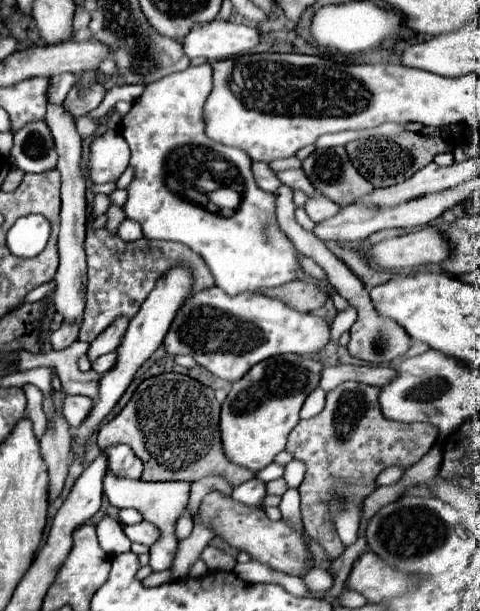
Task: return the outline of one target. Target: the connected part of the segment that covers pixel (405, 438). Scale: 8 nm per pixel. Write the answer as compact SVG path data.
M345 381L343 385L327 393L325 409L319 415L311 419L301 419L299 425L295 425L293 431L289 433L287 451L291 451L295 459L305 461L307 465L305 479L299 485L303 527L305 527L305 533L327 551L329 559L337 559L345 551L333 525L333 515L339 511L341 503L363 501L375 489L375 479L383 469L387 467L401 467L403 471L409 469L435 445L439 435L437 427L429 423L399 423L399 421L385 419L379 407L379 393L381 393L381 387L373 387L373 385L365 385L357 381Z

